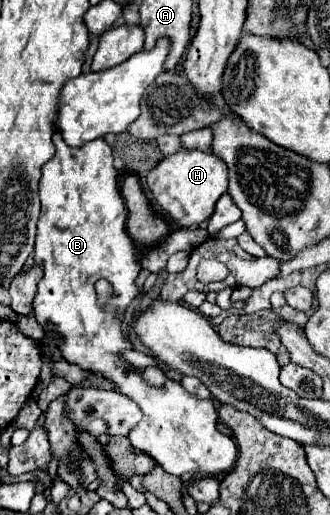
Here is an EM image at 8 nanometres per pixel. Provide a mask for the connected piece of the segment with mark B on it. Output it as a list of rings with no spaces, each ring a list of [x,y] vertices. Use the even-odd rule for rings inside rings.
[[[58,131],[54,133],[52,141],[56,145],[56,155],[42,167],[40,179],[42,213],[38,219],[34,263],[42,267],[42,279],[38,281],[38,293],[34,299],[34,317],[44,331],[56,333],[62,339],[58,343],[58,349],[68,363],[108,379],[110,383],[114,383],[118,393],[130,397],[132,401],[136,401],[136,405],[140,405],[142,419],[138,421],[138,425],[132,427],[132,433],[128,433],[130,445],[134,449],[150,455],[170,475],[176,477],[214,475],[220,479],[224,473],[232,469],[238,449],[230,437],[218,431],[218,411],[214,407],[214,401],[198,399],[196,395],[182,389],[180,381],[168,377],[162,387],[148,385],[142,379],[142,369],[136,369],[134,365],[120,357],[122,351],[132,349],[132,343],[128,341],[120,323],[124,321],[124,313],[130,307],[130,303],[142,293],[142,289],[136,285],[136,277],[142,267],[136,259],[136,243],[126,233],[128,211],[116,183],[116,169],[112,167],[112,149],[104,139],[96,139],[74,149],[64,143]],[[98,279],[106,279],[114,291],[114,297],[106,305],[100,305],[96,297],[94,283]]]

